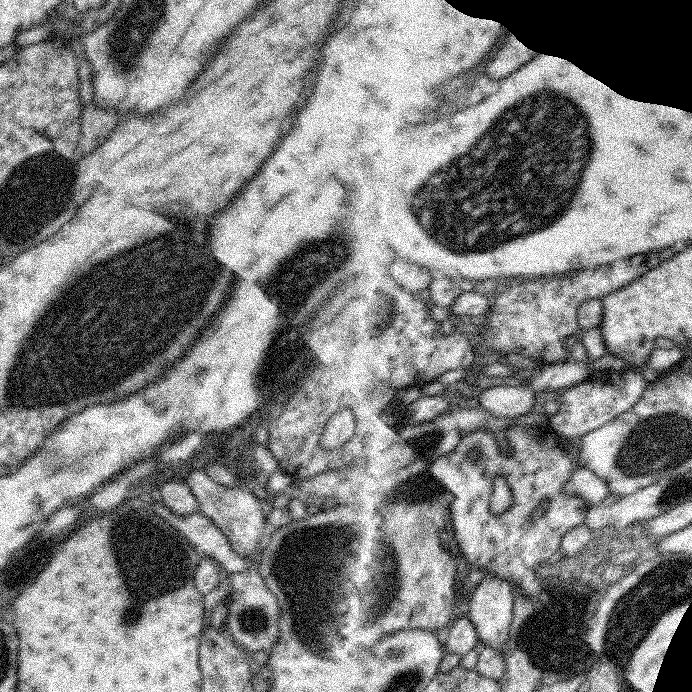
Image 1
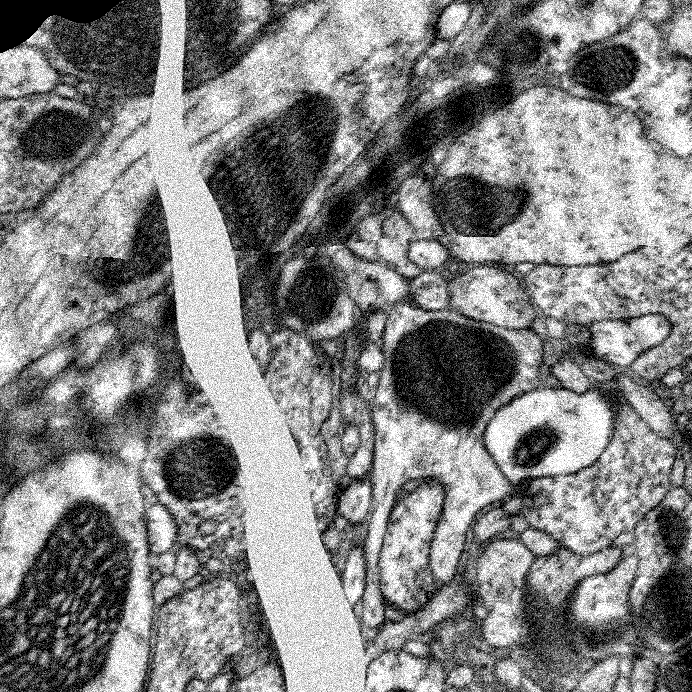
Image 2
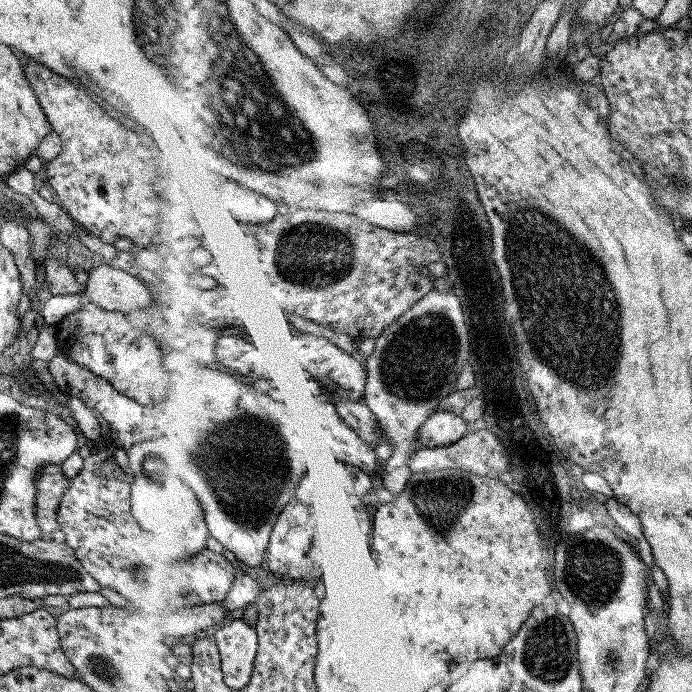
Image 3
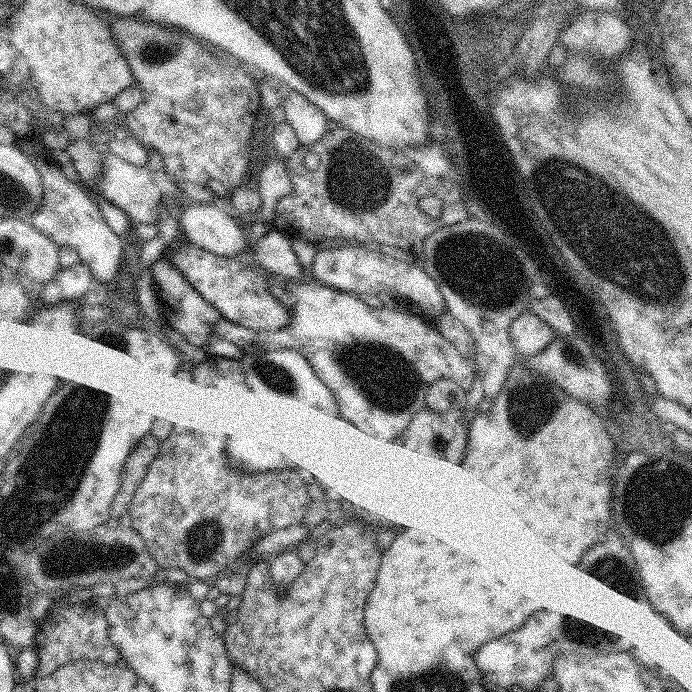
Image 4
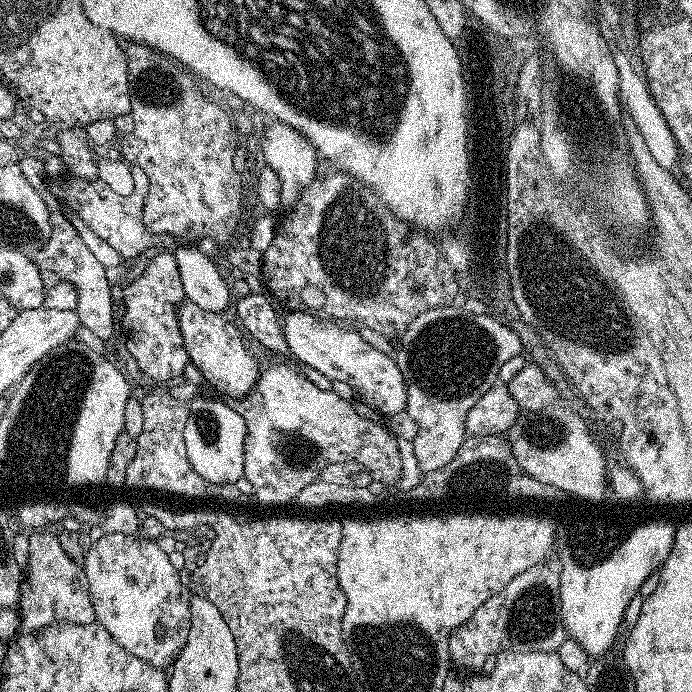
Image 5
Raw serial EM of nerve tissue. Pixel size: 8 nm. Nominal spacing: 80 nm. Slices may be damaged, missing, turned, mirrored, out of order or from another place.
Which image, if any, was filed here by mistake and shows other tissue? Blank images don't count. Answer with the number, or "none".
none

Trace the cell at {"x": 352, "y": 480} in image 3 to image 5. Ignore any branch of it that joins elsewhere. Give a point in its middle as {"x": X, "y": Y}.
{"x": 352, "y": 475}

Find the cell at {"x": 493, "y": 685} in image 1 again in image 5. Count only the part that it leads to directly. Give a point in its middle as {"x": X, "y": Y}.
{"x": 271, "y": 576}

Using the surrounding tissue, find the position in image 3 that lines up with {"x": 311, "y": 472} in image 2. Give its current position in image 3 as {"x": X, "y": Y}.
{"x": 224, "y": 302}

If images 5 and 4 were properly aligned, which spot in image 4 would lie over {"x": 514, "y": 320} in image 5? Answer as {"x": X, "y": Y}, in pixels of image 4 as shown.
{"x": 547, "y": 245}

